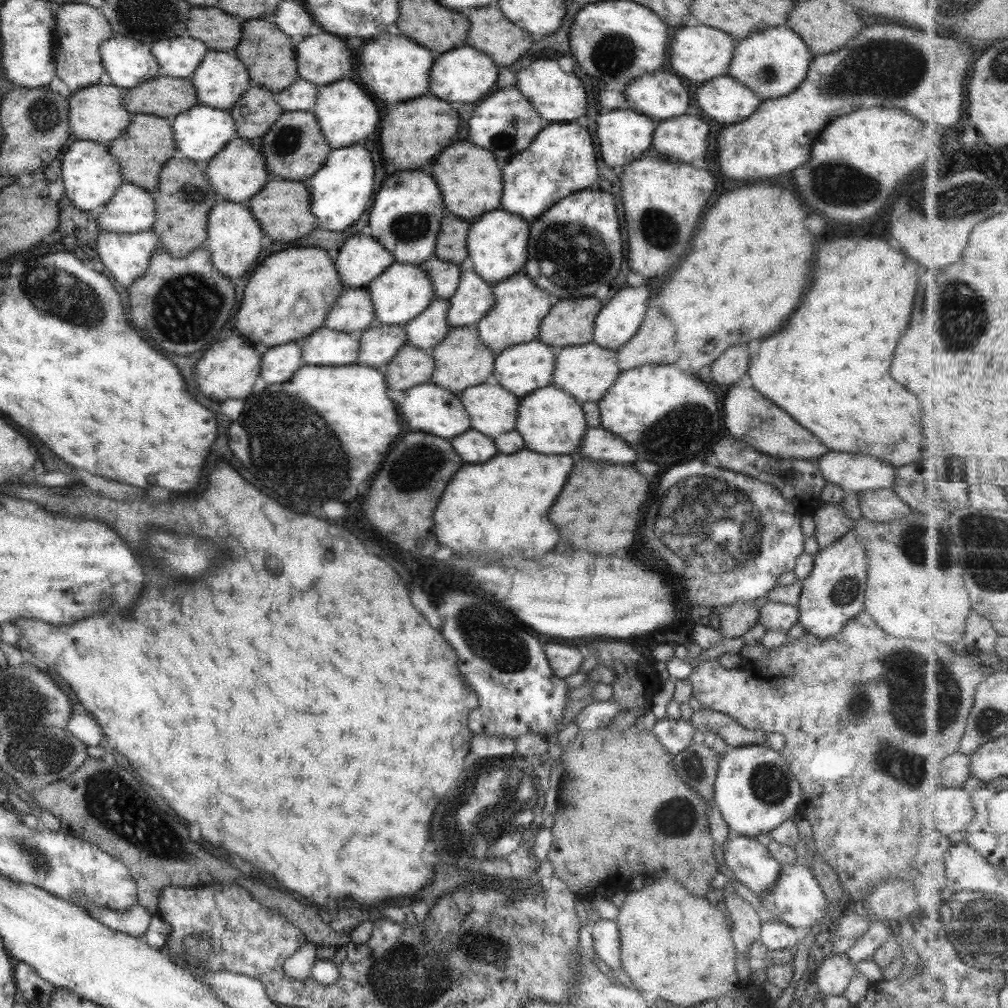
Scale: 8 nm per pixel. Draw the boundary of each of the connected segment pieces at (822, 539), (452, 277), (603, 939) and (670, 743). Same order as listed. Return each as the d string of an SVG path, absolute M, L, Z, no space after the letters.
M841 502L823 504L813 512L815 528L812 535L817 542L818 551L827 548L854 527L855 521L846 517L840 508Z
M436 258L425 260L418 266L430 280L436 299L449 299L457 290L461 267Z
M596 918L590 929L590 937L592 938L593 954L596 955L601 962L615 970L620 969L620 938L616 921L608 921Z
M667 717L656 720L655 726L649 731L657 743L673 756L687 748L687 744L697 738L698 733L691 725L690 720L672 720Z

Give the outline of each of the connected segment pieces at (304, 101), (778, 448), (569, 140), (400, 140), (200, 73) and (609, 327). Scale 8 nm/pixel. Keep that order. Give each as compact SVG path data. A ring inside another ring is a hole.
M297 78L285 90L275 94L276 103L283 111L312 112L317 87Z
M729 388L720 404L722 427L725 432L741 439L745 444L755 448L757 452L765 452L769 456L781 456L783 459L815 460L829 451L817 438L813 438L805 428L795 424L783 410L779 410L773 402L765 400L759 392L751 388Z
M573 121L566 123L547 123L533 137L529 148L524 148L521 152L513 155L501 170L503 176L503 194L499 206L511 214L520 216L527 224L537 220L537 216L545 212L552 204L560 198L575 191L585 189L597 189L597 165L595 158L595 148L587 128L580 127Z
M419 96L391 108L385 116L379 118L377 126L385 164L393 166L393 170L413 170L431 164L433 156L451 144L449 138L457 132L457 114L445 102L433 96Z
M207 49L189 78L197 104L225 110L249 87L246 68L235 54Z
M647 286L621 288L597 312L593 321L592 342L613 351L625 344L641 324L647 298Z

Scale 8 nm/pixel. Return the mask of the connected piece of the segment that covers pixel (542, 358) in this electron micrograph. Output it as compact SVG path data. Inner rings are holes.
M535 339L518 345L511 345L502 350L494 358L492 374L507 392L520 398L537 390L537 388L551 385L554 364L555 360L550 346Z

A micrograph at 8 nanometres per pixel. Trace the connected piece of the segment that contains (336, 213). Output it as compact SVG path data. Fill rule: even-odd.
M357 144L331 149L323 164L303 181L310 196L309 212L313 215L315 230L341 232L349 224L353 224L365 210L373 192L375 175L375 166L371 164L371 158L371 154Z

